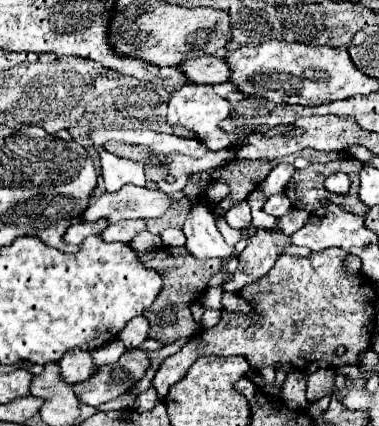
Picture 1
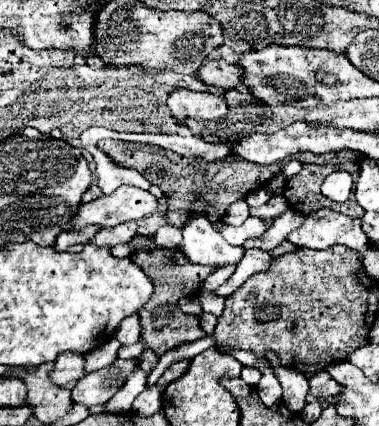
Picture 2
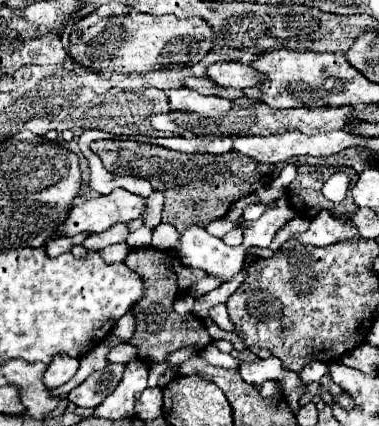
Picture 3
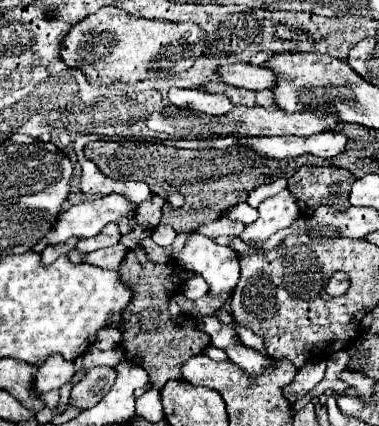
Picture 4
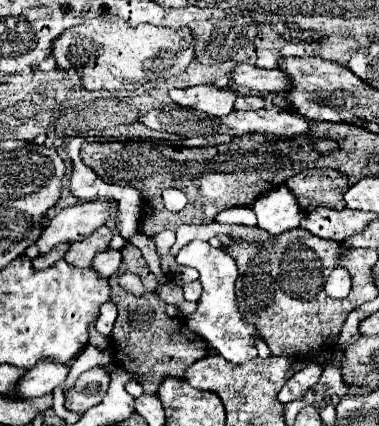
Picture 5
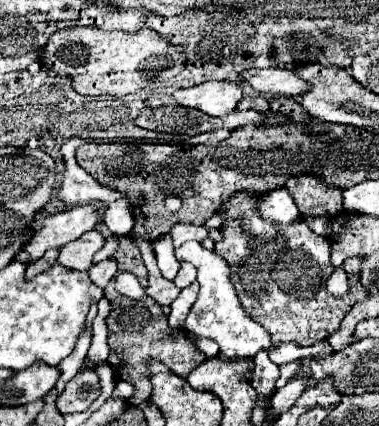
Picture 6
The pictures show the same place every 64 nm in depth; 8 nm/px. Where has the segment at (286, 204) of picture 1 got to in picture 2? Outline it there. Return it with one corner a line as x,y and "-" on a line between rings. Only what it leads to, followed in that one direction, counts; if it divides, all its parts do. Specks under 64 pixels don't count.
270,196
270,200
260,206
260,208
250,208
250,216
256,218
276,218
280,214
284,214
288,208
288,202
284,200
284,196

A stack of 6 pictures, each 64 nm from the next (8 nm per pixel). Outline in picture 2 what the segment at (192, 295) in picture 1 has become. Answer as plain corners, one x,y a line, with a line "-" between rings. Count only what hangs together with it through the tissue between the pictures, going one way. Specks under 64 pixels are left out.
154,248
154,250
140,250
130,256
130,260
140,266
148,278
154,284
154,294
152,298
138,310
142,332
140,332
140,342
146,344
146,348
154,350
158,356
164,352
182,346
186,342
194,342
198,338
204,338
206,332
200,328
200,322
196,316
184,316
184,312
178,308
178,300
182,296
192,296
198,292
200,284
210,276
216,268
204,268
200,264
188,264
184,260
184,254
178,248
164,250
164,248

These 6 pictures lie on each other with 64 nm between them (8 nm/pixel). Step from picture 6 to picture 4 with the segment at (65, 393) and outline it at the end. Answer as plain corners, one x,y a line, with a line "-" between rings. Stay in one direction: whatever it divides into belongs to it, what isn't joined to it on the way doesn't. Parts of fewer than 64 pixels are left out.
108,366
90,368
82,376
82,380
72,388
68,404
78,410
88,410
96,406
108,394
108,388
112,388
114,380
116,380
114,368
108,368

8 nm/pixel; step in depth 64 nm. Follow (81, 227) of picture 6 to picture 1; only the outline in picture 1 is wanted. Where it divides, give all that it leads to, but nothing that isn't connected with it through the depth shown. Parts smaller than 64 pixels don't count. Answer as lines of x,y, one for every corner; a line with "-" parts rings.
126,184
114,194
104,192
98,200
92,200
82,214
82,222
96,222
104,218
108,224
116,224
130,218
158,218
172,204
174,202
162,190

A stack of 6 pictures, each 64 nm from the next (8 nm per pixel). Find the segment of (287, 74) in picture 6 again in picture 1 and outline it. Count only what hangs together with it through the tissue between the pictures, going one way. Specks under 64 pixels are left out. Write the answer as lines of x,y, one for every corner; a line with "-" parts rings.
196,56
188,58
182,64
182,70
186,78
194,84
224,84
230,82
230,66
224,60
218,60
214,56

